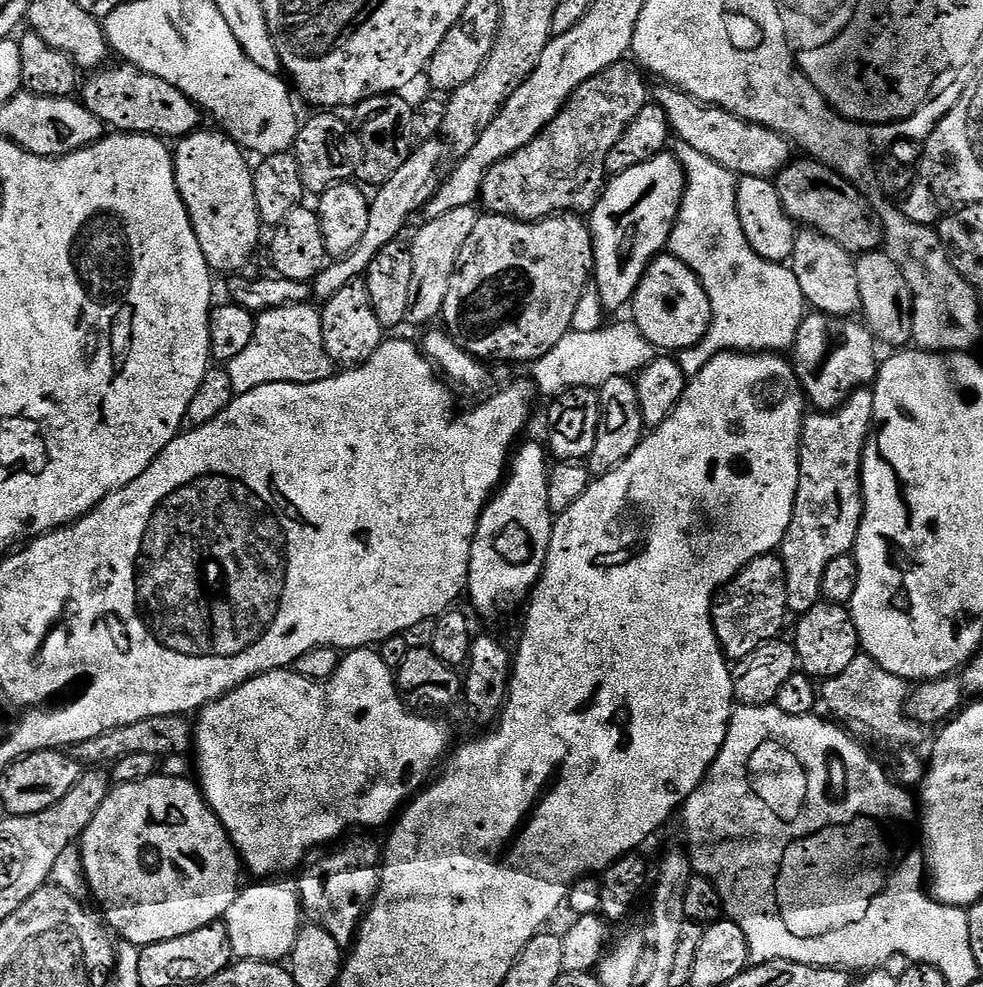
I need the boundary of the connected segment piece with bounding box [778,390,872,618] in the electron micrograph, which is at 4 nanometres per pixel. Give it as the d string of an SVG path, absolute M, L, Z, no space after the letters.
M861 390L849 396L841 408L823 414L812 414L809 420L807 417L803 421L800 433L800 481L794 498L790 526L778 549L786 574L786 602L788 611L793 617L804 616L815 604L821 603L820 586L822 574L826 574L826 566L830 566L834 558L849 555L852 547L856 545L856 534L862 511L858 469L871 426L872 393L868 390Z

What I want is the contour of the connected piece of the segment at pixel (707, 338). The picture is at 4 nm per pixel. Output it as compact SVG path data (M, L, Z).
M677 147L674 155L683 169L683 191L675 223L668 234L666 248L676 259L683 262L704 288L705 301L710 305L710 319L703 329L702 338L693 346L685 348L678 363L685 377L691 378L700 368L720 355L721 352L741 354L780 354L791 349L796 340L796 331L806 315L806 305L787 267L759 260L741 239L734 211L734 184L729 173L716 162L710 162L693 148Z

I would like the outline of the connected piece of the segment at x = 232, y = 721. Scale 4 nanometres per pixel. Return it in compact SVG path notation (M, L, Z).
M371 647L349 651L341 659L336 673L323 682L307 680L294 670L280 668L277 672L267 672L250 678L246 683L239 684L232 692L225 694L222 699L200 709L194 720L194 768L198 776L200 772L198 787L204 793L204 799L208 801L212 812L228 831L228 836L232 839L233 846L236 847L236 854L240 857L243 867L247 871L249 868L256 875L253 877L276 878L279 877L276 876L279 872L294 871L295 873L309 859L308 851L311 848L320 848L323 844L331 845L339 841L345 835L343 832L347 828L368 830L364 828L380 828L383 824L388 826L393 823L394 817L403 809L405 803L429 783L430 777L449 755L448 728L436 720L439 719L417 714L406 707L404 699L396 689L393 669L388 668L386 662L382 662L379 651Z

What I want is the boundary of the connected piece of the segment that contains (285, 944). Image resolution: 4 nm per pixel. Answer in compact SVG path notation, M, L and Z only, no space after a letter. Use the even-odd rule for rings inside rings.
M252 882L236 893L223 924L230 934L230 946L236 960L271 960L284 962L291 957L292 947L302 927L300 894L295 887L280 882Z

